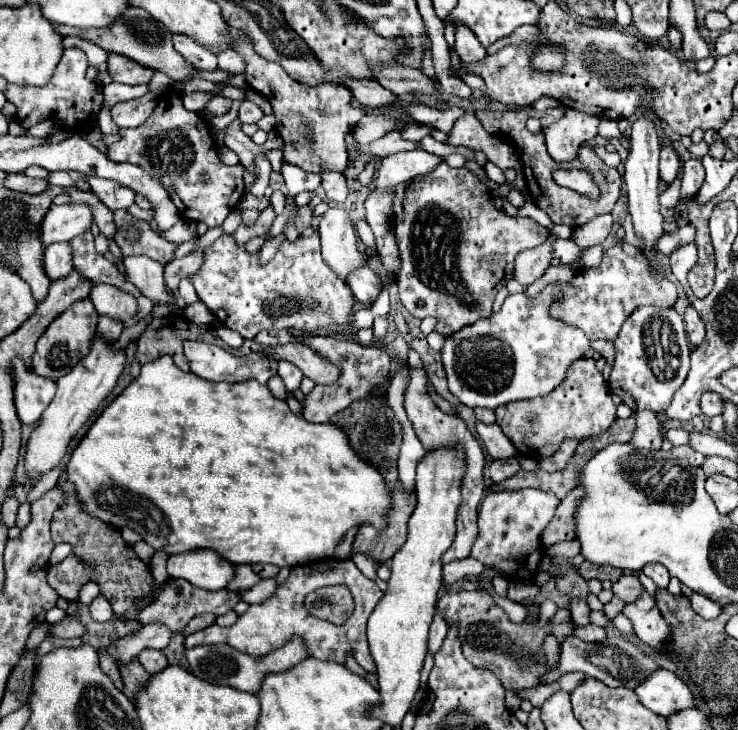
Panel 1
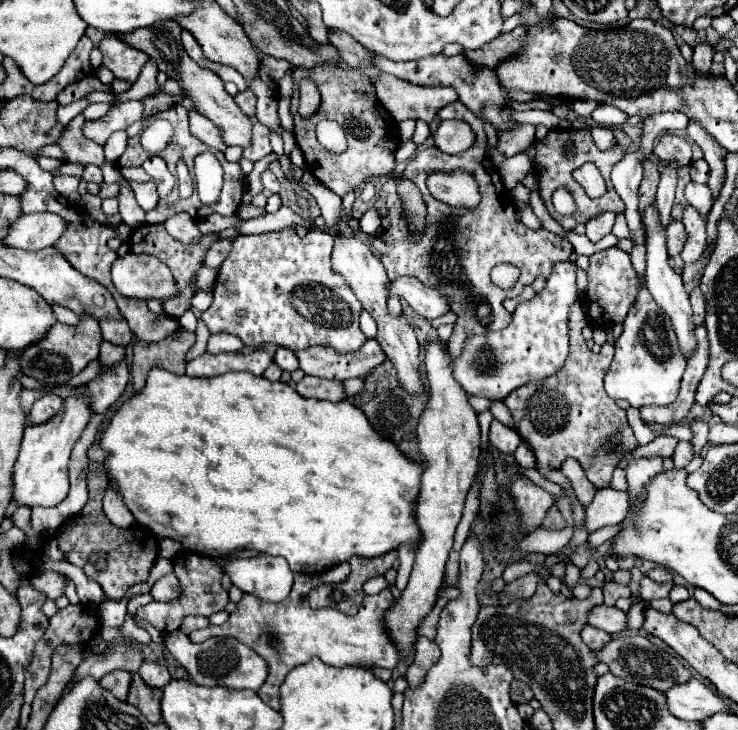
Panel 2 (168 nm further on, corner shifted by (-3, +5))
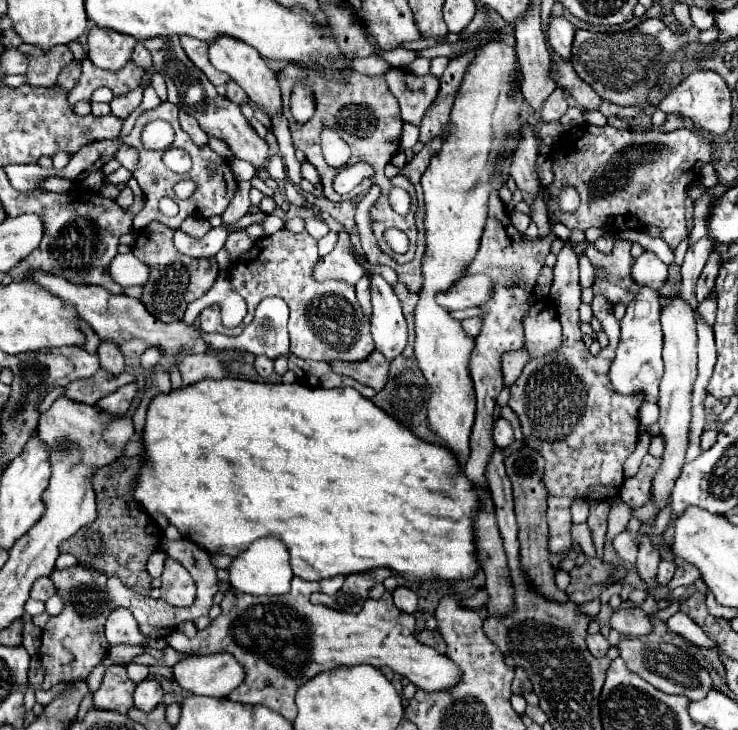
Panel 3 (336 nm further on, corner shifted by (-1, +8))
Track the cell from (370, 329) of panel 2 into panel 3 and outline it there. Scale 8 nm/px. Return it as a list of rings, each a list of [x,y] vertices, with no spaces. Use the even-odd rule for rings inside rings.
[[[362,277],[356,283],[356,297],[358,297],[358,303],[360,303],[364,315],[370,317],[372,315],[372,307],[370,307],[370,293],[368,293],[368,277]]]

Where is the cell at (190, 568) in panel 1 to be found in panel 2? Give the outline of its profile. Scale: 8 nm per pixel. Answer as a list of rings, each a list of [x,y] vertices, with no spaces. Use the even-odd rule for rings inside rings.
[[[258,554],[230,564],[220,562],[220,566],[232,578],[234,586],[266,602],[282,602],[290,594],[292,570],[282,558]]]

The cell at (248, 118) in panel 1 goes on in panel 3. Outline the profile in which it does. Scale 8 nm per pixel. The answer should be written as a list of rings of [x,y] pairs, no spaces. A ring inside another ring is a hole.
[[[230,81],[228,85],[226,85],[226,97],[232,101],[232,103],[236,103],[236,105],[246,105],[246,103],[250,103],[248,101],[248,95],[244,93],[244,89],[240,89],[234,81]]]

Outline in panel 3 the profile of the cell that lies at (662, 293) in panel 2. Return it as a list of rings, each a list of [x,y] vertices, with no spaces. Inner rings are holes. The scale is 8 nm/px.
[[[680,293],[668,295],[662,313],[662,331],[664,331],[664,377],[660,383],[660,427],[662,437],[666,439],[664,461],[652,481],[652,497],[658,501],[660,509],[666,503],[666,497],[672,491],[676,477],[684,465],[684,445],[688,441],[688,421],[690,421],[690,393],[696,379],[696,319],[692,313],[692,305],[680,297]]]

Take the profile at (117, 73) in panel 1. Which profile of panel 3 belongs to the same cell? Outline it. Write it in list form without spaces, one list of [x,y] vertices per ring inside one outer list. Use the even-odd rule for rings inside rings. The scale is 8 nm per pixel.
[[[94,27],[88,33],[88,59],[100,69],[120,71],[130,61],[136,43],[134,37]]]

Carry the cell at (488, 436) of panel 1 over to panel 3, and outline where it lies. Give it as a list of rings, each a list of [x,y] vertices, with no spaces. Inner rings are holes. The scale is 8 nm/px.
[[[502,417],[494,423],[494,443],[504,449],[508,445],[514,443],[514,433],[512,433],[512,425],[508,421],[504,421]]]

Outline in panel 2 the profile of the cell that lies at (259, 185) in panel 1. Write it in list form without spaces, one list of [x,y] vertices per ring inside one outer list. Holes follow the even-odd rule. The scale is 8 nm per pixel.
[[[256,122],[252,132],[254,132],[252,134],[252,144],[250,144],[250,148],[244,150],[244,158],[256,162],[256,160],[268,156],[272,152],[272,146],[270,146],[270,140],[268,140],[268,128],[264,124]]]

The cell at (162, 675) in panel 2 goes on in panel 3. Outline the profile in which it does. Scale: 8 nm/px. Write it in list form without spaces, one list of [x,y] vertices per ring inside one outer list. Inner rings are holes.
[[[144,679],[136,685],[134,705],[142,711],[152,711],[162,701],[162,687],[158,679]]]

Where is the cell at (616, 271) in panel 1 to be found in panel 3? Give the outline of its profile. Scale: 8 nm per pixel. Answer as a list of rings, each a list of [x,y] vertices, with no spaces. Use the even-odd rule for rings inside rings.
[[[616,241],[612,253],[600,253],[592,245],[588,245],[586,255],[598,269],[594,293],[606,297],[612,305],[628,305],[638,293],[638,285],[634,283],[630,273],[634,263],[634,257],[630,255],[630,241]]]

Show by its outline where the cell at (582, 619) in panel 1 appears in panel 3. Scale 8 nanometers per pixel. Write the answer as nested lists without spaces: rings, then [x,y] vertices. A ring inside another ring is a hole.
[[[632,607],[632,609],[616,609],[610,617],[610,627],[616,629],[618,633],[624,635],[634,635],[634,637],[642,637],[648,635],[652,625],[650,625],[650,617],[640,609],[640,607]]]

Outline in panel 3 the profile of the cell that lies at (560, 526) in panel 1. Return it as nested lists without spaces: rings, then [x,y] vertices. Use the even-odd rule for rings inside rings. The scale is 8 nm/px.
[[[650,435],[648,453],[650,453],[652,457],[662,457],[664,447],[666,447],[666,443],[664,443],[664,437],[662,437],[662,435]]]

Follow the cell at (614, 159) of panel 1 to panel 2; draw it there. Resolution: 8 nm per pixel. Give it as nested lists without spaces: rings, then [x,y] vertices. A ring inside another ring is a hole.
[[[594,126],[594,128],[592,128],[592,138],[594,138],[594,142],[598,144],[600,150],[608,150],[608,148],[612,148],[612,144],[616,142],[614,132],[612,132],[612,128],[608,128],[608,126]]]

